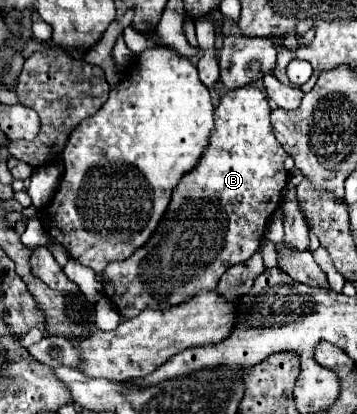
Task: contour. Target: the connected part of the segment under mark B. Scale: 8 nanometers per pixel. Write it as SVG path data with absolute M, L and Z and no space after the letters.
M245 85L221 97L211 143L197 167L175 187L157 231L141 251L105 271L105 295L123 319L143 309L169 309L201 289L215 289L229 267L245 263L259 249L289 177L283 167L287 153L273 135L269 113L267 97L257 87Z

